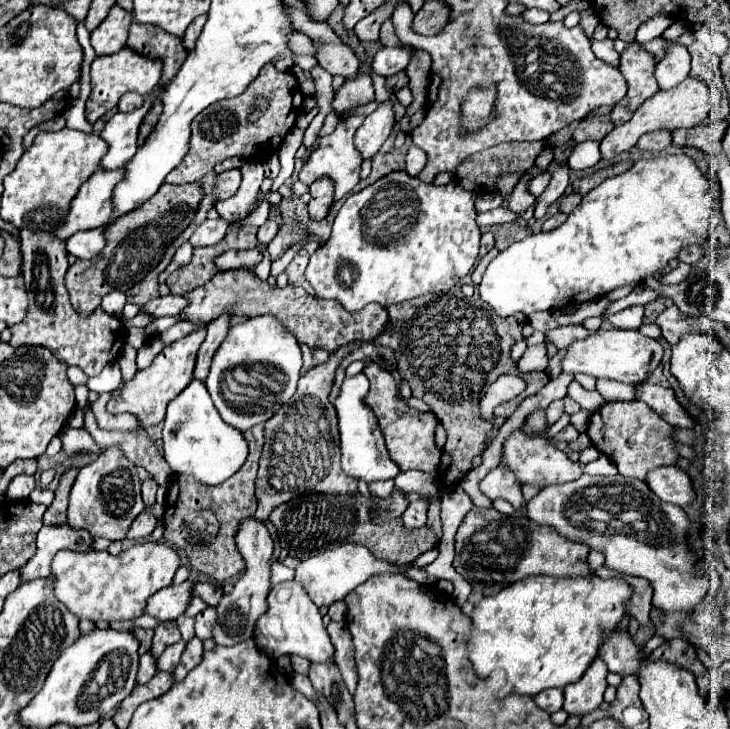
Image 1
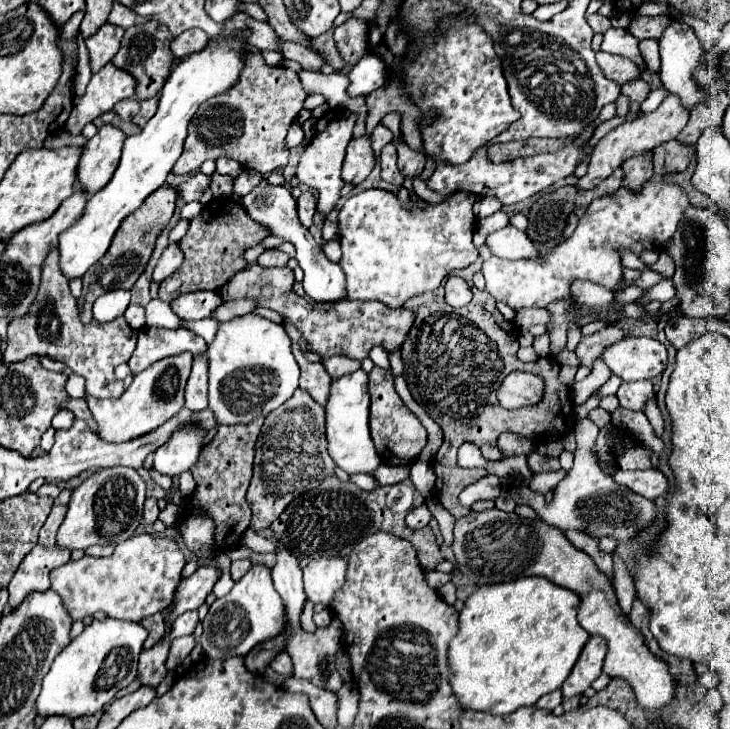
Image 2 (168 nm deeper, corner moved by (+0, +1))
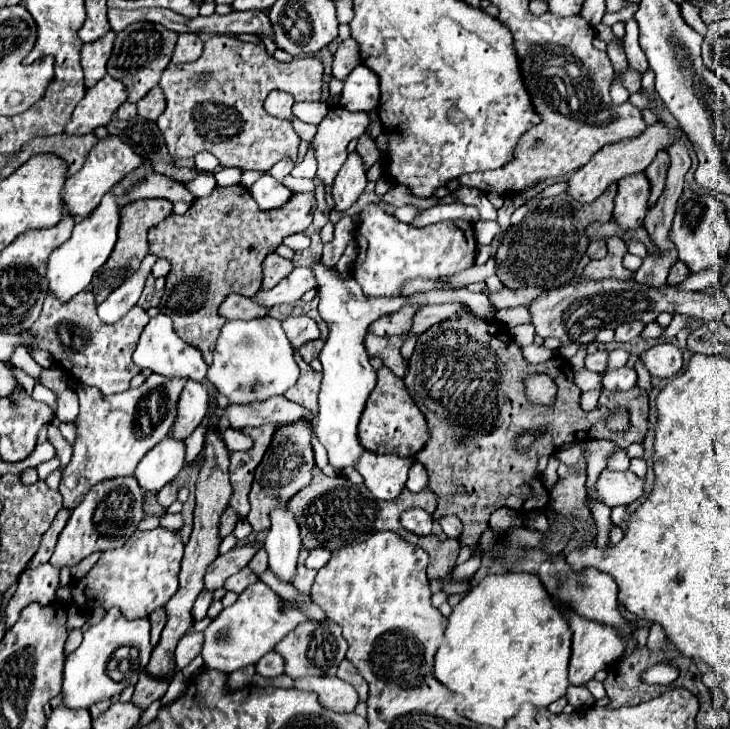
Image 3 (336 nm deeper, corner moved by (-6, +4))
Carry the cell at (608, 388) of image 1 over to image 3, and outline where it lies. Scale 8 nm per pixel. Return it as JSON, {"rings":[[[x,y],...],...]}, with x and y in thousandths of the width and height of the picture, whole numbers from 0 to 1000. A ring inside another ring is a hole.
{"rings":[[[841,479],[841,481],[830,481],[830,487],[833,487],[833,498],[830,498],[830,512],[833,509],[841,509],[841,506],[849,506],[849,503],[855,503],[855,498],[860,495],[860,484],[858,481],[852,481],[852,479]]]}

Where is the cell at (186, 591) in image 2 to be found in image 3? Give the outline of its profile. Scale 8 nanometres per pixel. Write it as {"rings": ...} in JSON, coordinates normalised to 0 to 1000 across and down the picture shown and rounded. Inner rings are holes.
{"rings":[[[332,748],[323,753],[315,753],[310,761],[299,761],[296,770],[285,778],[279,789],[279,811],[296,811],[307,805],[307,797],[326,786],[332,778],[340,775],[345,761],[351,759],[351,750],[345,748]]]}

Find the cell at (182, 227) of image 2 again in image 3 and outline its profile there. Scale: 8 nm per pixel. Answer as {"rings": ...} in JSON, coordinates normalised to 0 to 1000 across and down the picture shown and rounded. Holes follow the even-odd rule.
{"rings":[[[200,350],[189,374],[184,374],[181,383],[175,383],[167,394],[156,396],[156,402],[151,402],[145,407],[145,413],[140,418],[134,418],[134,435],[142,443],[159,443],[162,438],[167,438],[189,413],[195,396],[197,396],[197,385],[200,377],[205,374],[208,364],[214,361],[211,350]]]}

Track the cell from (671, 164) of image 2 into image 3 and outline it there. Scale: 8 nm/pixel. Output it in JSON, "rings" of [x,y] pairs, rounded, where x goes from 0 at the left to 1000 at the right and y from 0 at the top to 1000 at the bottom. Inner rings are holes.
{"rings":[[[904,207],[896,221],[885,229],[885,240],[890,246],[890,254],[893,254],[893,265],[890,265],[890,284],[899,278],[899,273],[904,270],[910,254],[912,254],[912,237],[915,237],[915,229],[918,229],[918,213],[915,207]]]}

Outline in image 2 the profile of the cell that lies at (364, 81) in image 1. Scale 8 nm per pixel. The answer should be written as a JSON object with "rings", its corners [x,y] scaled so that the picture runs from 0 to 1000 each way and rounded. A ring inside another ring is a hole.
{"rings":[[[414,96],[411,107],[414,107],[414,115],[416,115],[416,121],[422,126],[447,132],[449,145],[455,145],[455,148],[477,148],[477,151],[490,156],[490,167],[485,173],[482,189],[490,189],[490,187],[496,187],[501,181],[499,178],[499,162],[501,162],[501,145],[499,143],[501,140],[499,140],[499,134],[485,134],[482,137],[474,129],[474,118],[477,118],[477,104],[474,102],[444,104],[444,102],[436,102],[436,99]]]}

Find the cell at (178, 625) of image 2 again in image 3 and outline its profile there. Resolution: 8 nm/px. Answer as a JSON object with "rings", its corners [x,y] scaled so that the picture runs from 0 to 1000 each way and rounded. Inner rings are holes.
{"rings":[[[274,813],[274,819],[266,827],[266,835],[263,835],[266,852],[274,852],[274,849],[282,846],[282,838],[285,838],[288,827],[290,827],[290,813]]]}

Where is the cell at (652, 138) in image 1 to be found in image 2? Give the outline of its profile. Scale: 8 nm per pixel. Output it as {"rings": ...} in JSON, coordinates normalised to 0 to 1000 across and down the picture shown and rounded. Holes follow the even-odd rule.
{"rings":[[[885,209],[885,211],[877,211],[877,214],[858,219],[852,225],[852,233],[855,233],[852,258],[874,266],[879,261],[879,255],[896,241],[896,236],[893,236],[893,209]]]}

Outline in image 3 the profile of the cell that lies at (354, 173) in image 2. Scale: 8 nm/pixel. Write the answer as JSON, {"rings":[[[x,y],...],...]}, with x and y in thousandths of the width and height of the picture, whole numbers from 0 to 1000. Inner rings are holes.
{"rings":[[[485,207],[477,213],[471,229],[466,232],[455,254],[455,270],[460,276],[460,287],[466,289],[477,287],[493,270],[499,257],[501,257],[501,229],[493,213]]]}

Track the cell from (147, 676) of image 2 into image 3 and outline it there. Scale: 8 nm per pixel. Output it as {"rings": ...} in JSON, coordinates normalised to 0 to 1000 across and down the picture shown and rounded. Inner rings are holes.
{"rings":[[[192,923],[192,931],[186,937],[186,948],[184,948],[184,956],[181,962],[186,967],[192,967],[195,973],[200,973],[208,962],[225,956],[230,945],[230,929],[208,929],[205,923]]]}

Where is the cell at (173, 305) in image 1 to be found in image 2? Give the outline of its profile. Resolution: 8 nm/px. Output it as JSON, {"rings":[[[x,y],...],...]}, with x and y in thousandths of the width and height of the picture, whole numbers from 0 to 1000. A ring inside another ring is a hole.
{"rings":[[[263,401],[244,406],[236,417],[236,425],[249,439],[277,439],[277,436],[288,436],[290,428],[304,417],[307,412],[299,401]]]}

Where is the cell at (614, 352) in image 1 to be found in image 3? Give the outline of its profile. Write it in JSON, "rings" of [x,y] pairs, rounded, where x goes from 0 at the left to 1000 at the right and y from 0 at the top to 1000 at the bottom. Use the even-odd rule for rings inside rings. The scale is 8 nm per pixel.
{"rings":[[[901,471],[877,484],[877,495],[893,517],[921,517],[934,503],[934,481],[921,471]]]}

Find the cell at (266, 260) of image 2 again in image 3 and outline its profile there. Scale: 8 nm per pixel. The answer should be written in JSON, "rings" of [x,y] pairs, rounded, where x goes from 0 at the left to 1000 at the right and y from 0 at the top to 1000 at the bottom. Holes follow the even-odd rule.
{"rings":[[[370,347],[362,361],[362,385],[359,385],[359,394],[362,396],[370,396],[375,391],[381,391],[395,374],[400,374],[403,369],[403,361],[397,355],[389,355],[389,353],[381,353],[378,347]]]}

